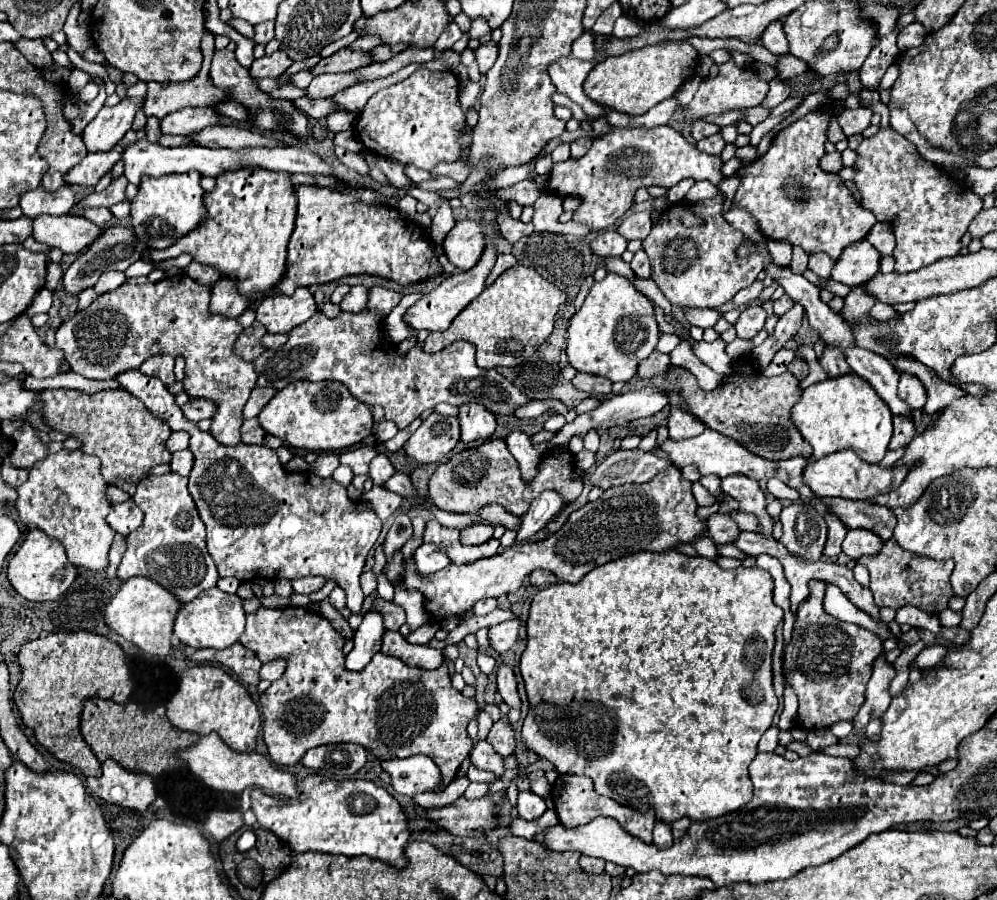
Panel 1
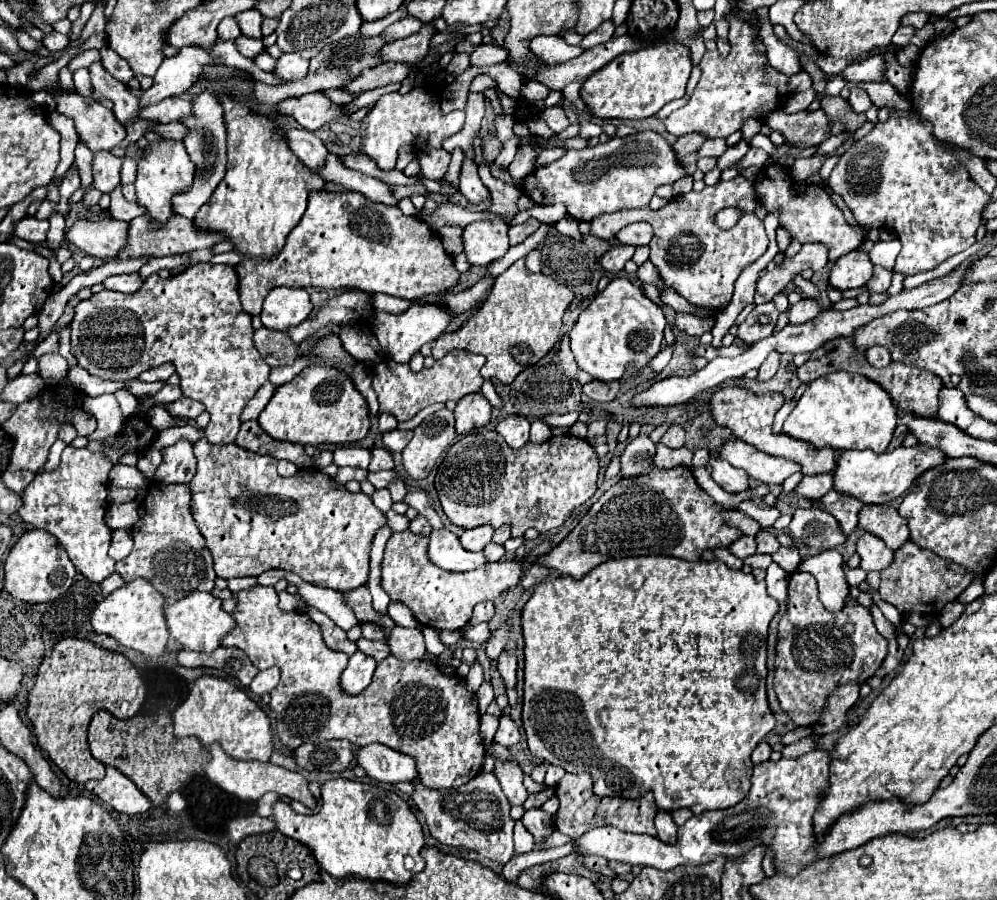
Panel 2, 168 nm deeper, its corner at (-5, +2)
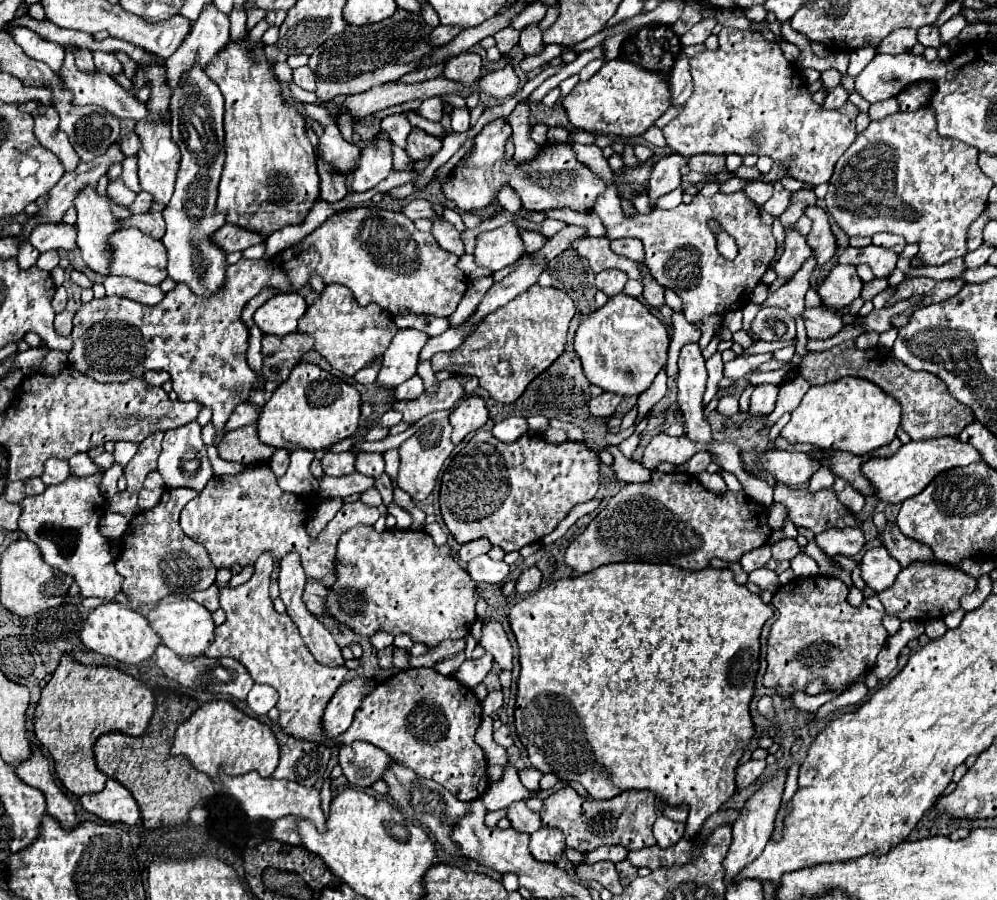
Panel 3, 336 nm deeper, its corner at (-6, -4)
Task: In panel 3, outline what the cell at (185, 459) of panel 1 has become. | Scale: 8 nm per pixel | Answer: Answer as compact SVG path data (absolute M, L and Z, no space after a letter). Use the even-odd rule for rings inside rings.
M197 420L185 424L181 428L165 432L163 452L159 456L159 474L163 476L163 482L169 488L193 488L199 492L211 480L213 468L211 468L211 462L207 458L207 446L201 440L201 426L197 424Z

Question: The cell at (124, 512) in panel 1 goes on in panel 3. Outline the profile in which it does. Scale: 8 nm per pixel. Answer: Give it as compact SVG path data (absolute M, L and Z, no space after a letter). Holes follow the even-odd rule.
M107 512L103 514L103 518L99 520L99 532L107 538L107 540L119 540L125 530L129 526L129 520L121 514L113 514L113 512Z

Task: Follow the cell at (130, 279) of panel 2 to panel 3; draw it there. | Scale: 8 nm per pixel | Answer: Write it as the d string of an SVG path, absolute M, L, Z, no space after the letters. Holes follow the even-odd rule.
M107 276L103 282L105 290L109 296L123 296L127 300L145 304L145 306L155 306L165 298L165 292L159 286L151 286L133 278L123 278L123 276Z

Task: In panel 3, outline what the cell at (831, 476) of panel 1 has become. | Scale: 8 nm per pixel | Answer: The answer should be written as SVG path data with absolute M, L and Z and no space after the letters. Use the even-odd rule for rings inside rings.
M943 436L943 438L931 438L931 440L911 440L909 444L903 444L893 456L889 458L871 458L863 464L863 474L873 482L875 496L885 502L903 502L921 490L941 472L955 468L955 466L967 466L979 458L979 452L959 442L957 438Z

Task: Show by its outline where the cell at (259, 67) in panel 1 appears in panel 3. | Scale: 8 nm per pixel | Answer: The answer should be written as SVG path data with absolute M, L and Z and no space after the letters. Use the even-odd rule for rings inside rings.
M303 66L303 68L293 70L293 82L295 82L297 86L301 86L303 90L315 92L315 76L311 74L309 66Z

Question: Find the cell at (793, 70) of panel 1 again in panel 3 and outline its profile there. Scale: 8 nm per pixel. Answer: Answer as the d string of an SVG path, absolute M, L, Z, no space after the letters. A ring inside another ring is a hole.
M829 68L829 70L821 72L821 80L823 80L823 84L825 84L827 88L835 88L835 86L839 86L839 82L841 82L841 74L839 74L835 68Z

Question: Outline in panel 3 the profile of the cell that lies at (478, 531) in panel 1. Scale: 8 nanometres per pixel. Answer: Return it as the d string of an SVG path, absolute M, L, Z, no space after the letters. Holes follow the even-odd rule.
M479 538L479 540L473 540L473 542L467 542L461 546L459 550L459 560L461 562L471 562L473 558L481 556L481 554L487 554L491 550L491 542L487 542L487 538Z

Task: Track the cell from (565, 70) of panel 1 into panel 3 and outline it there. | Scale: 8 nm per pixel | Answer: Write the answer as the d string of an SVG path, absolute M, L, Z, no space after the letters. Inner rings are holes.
M529 24L529 26L525 26L525 28L521 30L519 46L521 46L521 50L523 50L527 56L539 54L539 52L543 50L541 44L543 44L543 42L541 42L541 28L539 28L539 24Z

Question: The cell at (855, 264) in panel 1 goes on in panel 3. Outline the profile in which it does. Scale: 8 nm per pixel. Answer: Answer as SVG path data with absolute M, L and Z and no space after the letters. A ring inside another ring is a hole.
M837 264L825 278L825 282L817 288L817 294L821 302L827 306L827 310L841 310L849 306L855 298L859 298L863 288L863 282L859 280L855 266L851 264Z

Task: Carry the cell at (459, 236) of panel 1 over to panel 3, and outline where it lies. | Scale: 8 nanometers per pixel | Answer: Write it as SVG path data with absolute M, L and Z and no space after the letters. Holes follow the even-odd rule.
M507 222L477 238L475 262L479 266L491 268L493 272L515 264L523 254L525 246L513 222Z

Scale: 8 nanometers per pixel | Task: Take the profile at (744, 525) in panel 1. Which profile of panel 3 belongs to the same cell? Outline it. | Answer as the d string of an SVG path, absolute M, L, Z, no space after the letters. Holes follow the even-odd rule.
M797 554L797 556L791 560L791 570L795 572L797 578L809 578L809 576L819 574L819 566L817 566L815 560L809 558L807 554Z

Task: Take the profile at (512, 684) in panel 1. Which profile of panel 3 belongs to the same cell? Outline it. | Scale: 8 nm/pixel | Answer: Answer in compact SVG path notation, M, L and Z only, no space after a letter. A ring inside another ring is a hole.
M487 620L483 622L483 632L481 632L481 640L479 644L493 654L495 662L501 666L501 670L511 670L511 660L513 660L513 648L507 640L507 634L503 630L503 626L495 620Z

